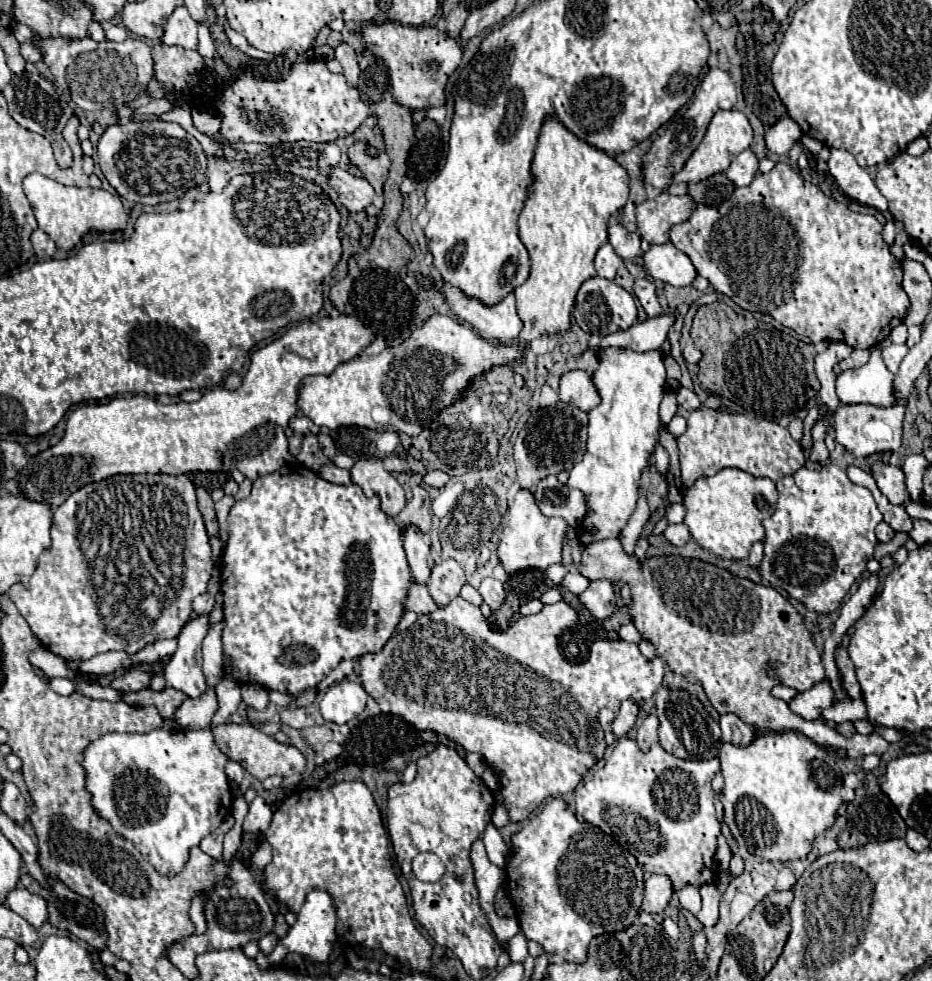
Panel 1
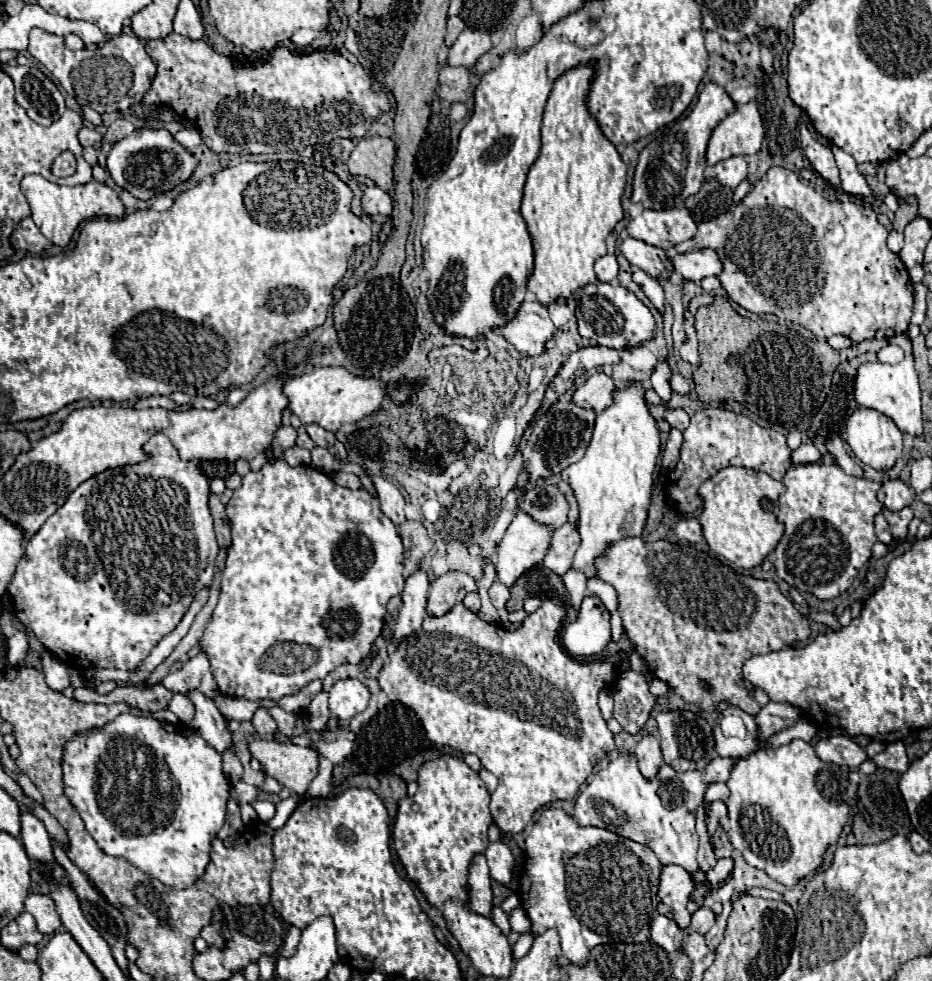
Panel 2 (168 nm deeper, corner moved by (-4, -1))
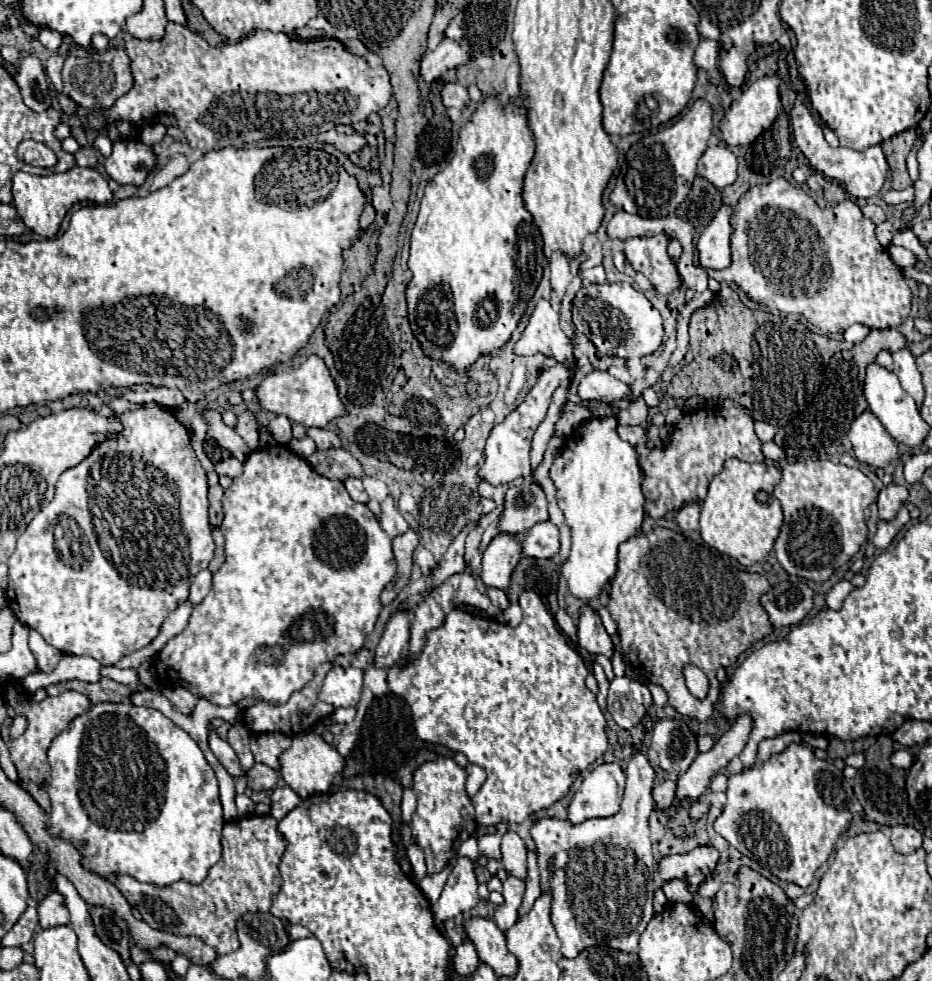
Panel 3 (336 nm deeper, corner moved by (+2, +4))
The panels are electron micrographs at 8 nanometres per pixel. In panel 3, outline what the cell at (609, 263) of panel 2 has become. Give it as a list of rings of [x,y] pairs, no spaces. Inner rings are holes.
[[[602,265],[582,271],[582,277],[584,277],[586,281],[590,281],[590,283],[606,283],[606,273],[604,273],[604,267],[602,267]]]

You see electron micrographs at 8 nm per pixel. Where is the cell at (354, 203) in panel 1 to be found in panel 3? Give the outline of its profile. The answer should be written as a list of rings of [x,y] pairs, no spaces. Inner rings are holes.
[[[378,185],[378,187],[372,187],[372,205],[378,213],[388,213],[390,207],[392,207],[392,201],[390,201],[390,193],[388,193],[388,187],[384,185]]]

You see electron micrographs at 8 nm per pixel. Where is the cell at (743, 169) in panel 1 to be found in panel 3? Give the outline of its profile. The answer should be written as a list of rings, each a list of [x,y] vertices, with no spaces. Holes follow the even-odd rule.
[[[712,143],[698,161],[698,173],[718,189],[724,189],[738,179],[738,159],[728,147]]]

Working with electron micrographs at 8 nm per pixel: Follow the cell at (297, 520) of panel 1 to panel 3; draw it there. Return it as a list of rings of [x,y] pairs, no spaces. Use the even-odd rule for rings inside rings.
[[[274,445],[268,449],[252,451],[248,455],[248,459],[244,461],[242,475],[236,477],[232,481],[232,485],[224,491],[222,505],[224,505],[224,521],[222,521],[220,531],[226,539],[226,543],[224,543],[226,561],[220,567],[220,571],[214,575],[210,593],[204,597],[204,601],[200,605],[194,607],[186,629],[180,635],[176,635],[158,653],[158,659],[154,661],[154,667],[158,671],[158,683],[162,683],[166,687],[190,689],[196,697],[206,697],[220,707],[236,705],[246,697],[258,697],[258,699],[270,701],[270,703],[286,703],[294,691],[302,689],[314,677],[314,669],[318,665],[332,661],[338,655],[354,655],[358,649],[362,649],[366,635],[370,635],[374,631],[374,623],[382,609],[382,603],[378,597],[380,597],[382,589],[390,583],[390,579],[394,579],[394,575],[396,575],[392,539],[380,527],[380,521],[374,517],[374,513],[364,503],[354,501],[346,493],[342,481],[332,481],[328,477],[318,475],[302,457],[290,453],[286,445]]]

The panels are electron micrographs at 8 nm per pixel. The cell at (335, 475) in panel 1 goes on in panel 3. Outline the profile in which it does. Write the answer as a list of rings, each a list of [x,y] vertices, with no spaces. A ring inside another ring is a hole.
[[[348,477],[344,481],[346,485],[346,491],[350,493],[350,497],[354,501],[360,501],[360,503],[368,503],[368,493],[364,491],[364,485],[362,485],[362,479],[356,479],[356,477]]]

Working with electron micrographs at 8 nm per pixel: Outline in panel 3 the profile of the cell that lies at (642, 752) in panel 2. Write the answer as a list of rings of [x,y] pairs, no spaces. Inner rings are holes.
[[[638,749],[626,767],[626,791],[622,801],[622,811],[614,817],[588,819],[580,825],[572,825],[570,821],[562,821],[556,817],[542,817],[534,821],[530,829],[530,837],[536,845],[534,853],[538,857],[540,867],[540,889],[542,893],[552,893],[552,925],[562,943],[562,955],[574,959],[586,947],[606,943],[618,951],[636,953],[640,935],[646,925],[654,917],[652,899],[656,891],[654,883],[654,867],[656,861],[652,857],[652,841],[650,841],[650,817],[654,811],[652,787],[656,781],[656,771],[648,761],[644,749]]]

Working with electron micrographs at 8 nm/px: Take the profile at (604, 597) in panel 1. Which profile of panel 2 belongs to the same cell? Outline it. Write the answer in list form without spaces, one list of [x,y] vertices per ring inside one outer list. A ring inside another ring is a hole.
[[[586,596],[578,620],[564,628],[564,646],[574,656],[592,656],[610,642],[610,614],[598,596]]]

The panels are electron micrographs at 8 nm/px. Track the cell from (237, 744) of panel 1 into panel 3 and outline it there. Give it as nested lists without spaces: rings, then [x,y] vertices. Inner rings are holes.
[[[302,733],[296,735],[292,739],[292,747],[286,749],[284,753],[280,753],[280,775],[282,779],[296,791],[300,793],[302,799],[314,795],[314,793],[326,793],[334,775],[342,771],[344,767],[344,757],[332,747],[328,745],[322,737],[314,735],[314,733]]]

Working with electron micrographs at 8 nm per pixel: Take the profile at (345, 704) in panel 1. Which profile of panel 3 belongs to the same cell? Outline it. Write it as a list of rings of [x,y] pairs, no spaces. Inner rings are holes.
[[[332,667],[322,683],[320,699],[332,707],[356,707],[362,693],[364,673],[354,667]]]

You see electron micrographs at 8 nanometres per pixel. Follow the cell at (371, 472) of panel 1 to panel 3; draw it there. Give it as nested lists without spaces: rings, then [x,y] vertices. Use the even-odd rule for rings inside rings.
[[[388,497],[386,501],[380,503],[380,525],[382,529],[390,535],[390,537],[396,537],[398,533],[406,533],[408,529],[408,523],[404,521],[404,517],[400,515],[398,507],[396,507],[396,501],[392,497]]]

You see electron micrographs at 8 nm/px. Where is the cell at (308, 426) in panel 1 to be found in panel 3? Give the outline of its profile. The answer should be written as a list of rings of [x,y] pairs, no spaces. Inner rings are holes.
[[[308,429],[308,437],[316,443],[316,449],[340,447],[340,437],[328,429]]]

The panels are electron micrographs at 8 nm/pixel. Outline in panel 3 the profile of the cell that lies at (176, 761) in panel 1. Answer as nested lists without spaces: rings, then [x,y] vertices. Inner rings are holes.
[[[96,703],[90,713],[78,715],[70,727],[66,731],[62,731],[60,735],[54,737],[50,749],[48,749],[48,763],[52,767],[52,781],[48,787],[50,799],[52,799],[52,813],[48,815],[48,827],[50,833],[56,837],[64,837],[68,839],[72,845],[76,845],[82,855],[84,855],[84,865],[92,871],[96,871],[102,877],[110,877],[110,875],[132,875],[138,881],[144,883],[154,883],[154,885],[172,885],[176,881],[188,881],[188,883],[202,883],[206,879],[208,869],[218,863],[220,855],[222,855],[222,845],[220,845],[220,833],[224,827],[224,819],[222,819],[222,805],[220,805],[220,797],[218,797],[218,781],[216,775],[212,771],[212,767],[208,765],[208,761],[204,759],[198,743],[178,725],[174,725],[166,715],[162,715],[156,709],[148,709],[148,707],[136,707],[132,703]]]

